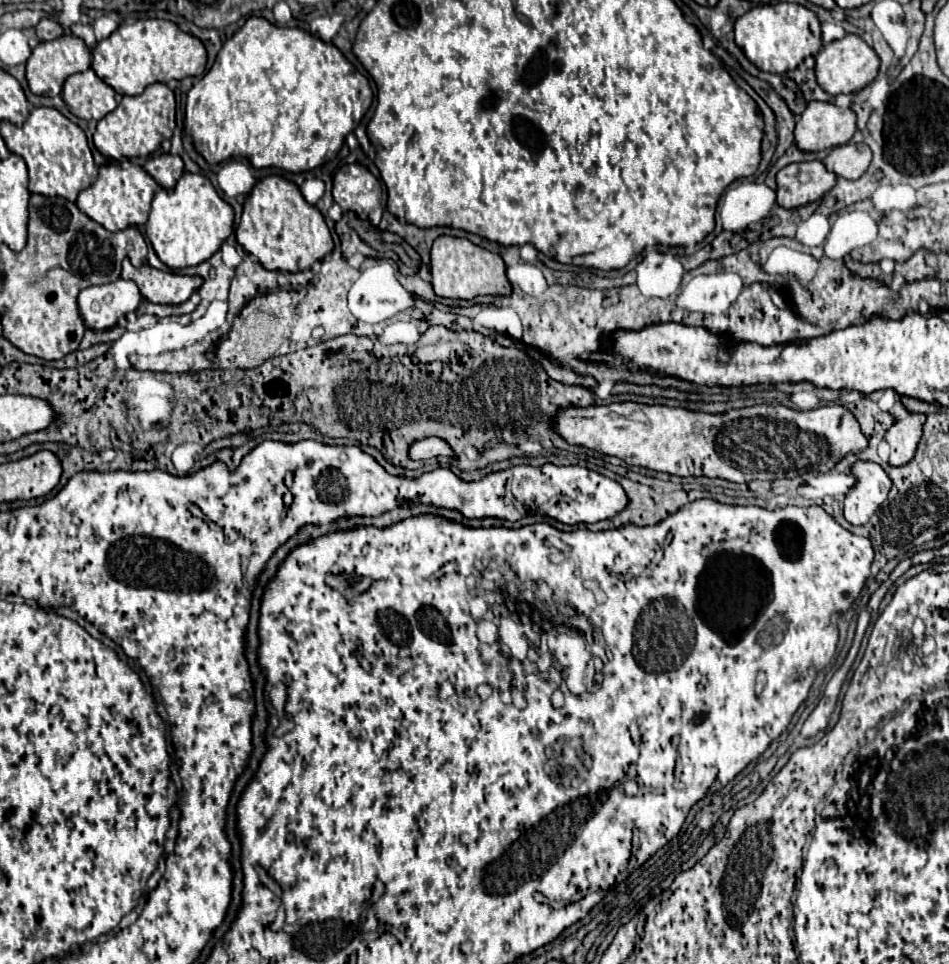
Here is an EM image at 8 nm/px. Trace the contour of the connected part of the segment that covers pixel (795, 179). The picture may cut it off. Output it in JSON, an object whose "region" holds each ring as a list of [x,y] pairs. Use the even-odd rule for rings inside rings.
{"region":[[[821,161],[789,163],[783,167],[777,181],[777,203],[783,209],[795,209],[819,201],[835,185],[835,175],[829,173]]]}

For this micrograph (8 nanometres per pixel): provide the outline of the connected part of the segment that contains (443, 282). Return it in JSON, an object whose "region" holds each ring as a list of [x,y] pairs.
{"region":[[[437,237],[431,247],[431,285],[435,295],[449,299],[473,299],[477,295],[509,295],[511,283],[505,277],[505,263],[501,255],[491,253],[469,239]]]}

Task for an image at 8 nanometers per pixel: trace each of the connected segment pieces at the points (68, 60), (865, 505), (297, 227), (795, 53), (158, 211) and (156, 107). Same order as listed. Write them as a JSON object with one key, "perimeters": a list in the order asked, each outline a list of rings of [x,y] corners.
{"perimeters":[[[[63,35],[55,41],[41,41],[29,61],[27,61],[27,81],[29,81],[29,89],[35,95],[59,95],[63,89],[63,81],[73,75],[73,73],[81,73],[87,71],[91,67],[91,51],[87,49],[87,45],[73,35]]],[[[859,461],[853,465],[851,473],[855,473],[857,485],[845,497],[845,519],[851,525],[865,525],[885,501],[891,481],[887,473],[875,463]]],[[[279,175],[257,181],[243,205],[241,223],[235,231],[237,243],[269,271],[305,271],[331,253],[333,239],[321,211],[309,205],[299,187]]],[[[797,3],[757,5],[735,21],[735,43],[747,59],[767,73],[783,73],[795,69],[807,55],[821,49],[821,25],[813,11]]],[[[183,173],[175,187],[155,193],[145,233],[157,257],[167,267],[179,269],[199,265],[219,251],[223,241],[233,233],[233,207],[219,197],[207,177]]],[[[153,83],[141,95],[135,95],[135,97],[125,95],[119,107],[97,123],[97,131],[93,135],[95,147],[99,149],[101,155],[111,157],[111,159],[147,157],[155,153],[161,147],[161,141],[169,139],[173,133],[173,127],[175,127],[173,105],[175,105],[175,95],[165,83]]]]}

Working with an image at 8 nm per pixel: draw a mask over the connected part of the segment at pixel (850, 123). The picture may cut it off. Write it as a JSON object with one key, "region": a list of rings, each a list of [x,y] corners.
{"region":[[[811,101],[795,127],[795,143],[803,151],[845,145],[857,131],[857,115],[829,101]]]}

